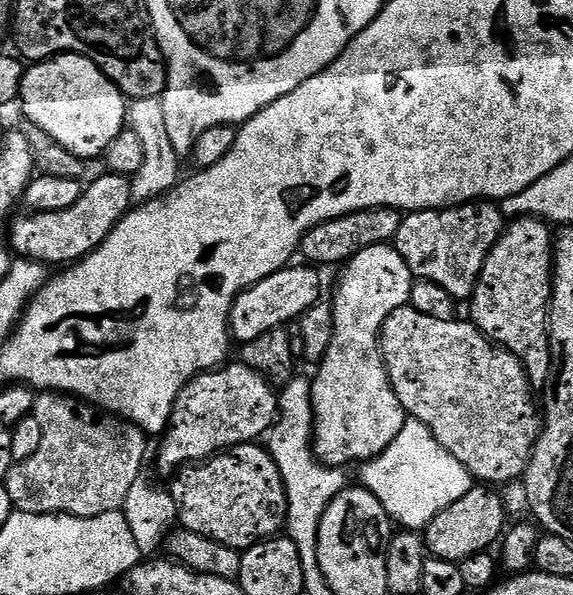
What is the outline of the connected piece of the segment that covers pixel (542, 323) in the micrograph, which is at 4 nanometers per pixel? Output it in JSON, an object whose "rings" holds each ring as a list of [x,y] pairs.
{"rings":[[[517,218],[505,229],[494,248],[488,253],[486,264],[472,292],[471,321],[487,338],[498,346],[509,350],[524,363],[533,383],[540,381],[548,374],[548,362],[553,361],[550,345],[550,307],[552,304],[552,280],[554,277],[554,230],[549,223],[538,218]]]}

